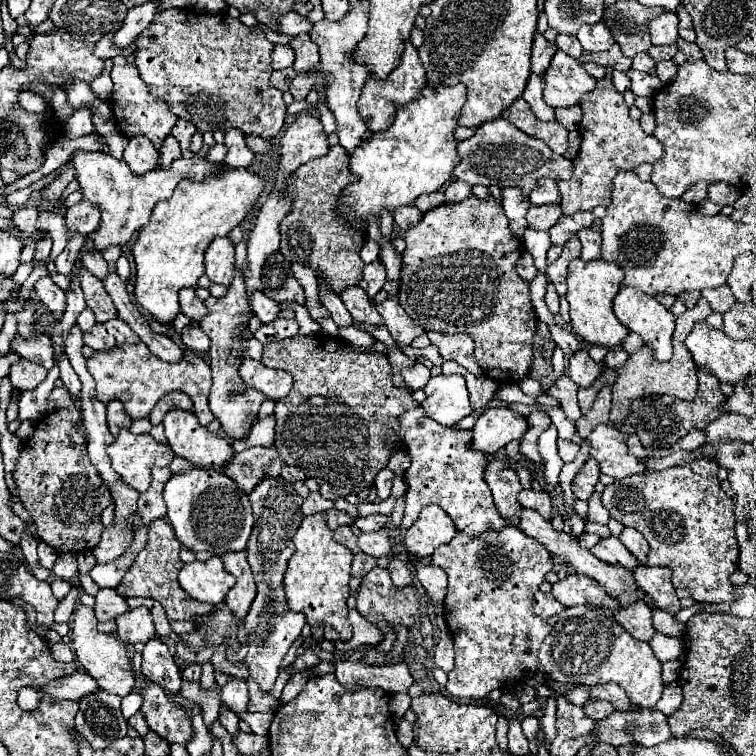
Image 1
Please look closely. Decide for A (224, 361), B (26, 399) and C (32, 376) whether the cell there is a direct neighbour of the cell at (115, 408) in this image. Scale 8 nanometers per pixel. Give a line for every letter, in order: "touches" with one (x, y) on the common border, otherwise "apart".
A: apart
B: apart
C: apart

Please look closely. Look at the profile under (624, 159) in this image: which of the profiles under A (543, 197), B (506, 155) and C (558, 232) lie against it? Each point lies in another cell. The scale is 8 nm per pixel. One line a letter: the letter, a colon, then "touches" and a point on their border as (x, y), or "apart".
A: touches (558, 190)
B: touches (570, 175)
C: touches (576, 212)

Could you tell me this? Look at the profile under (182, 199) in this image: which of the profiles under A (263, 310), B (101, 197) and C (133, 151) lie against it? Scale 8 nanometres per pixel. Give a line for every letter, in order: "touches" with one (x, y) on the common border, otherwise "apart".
A: apart
B: touches (174, 189)
C: apart

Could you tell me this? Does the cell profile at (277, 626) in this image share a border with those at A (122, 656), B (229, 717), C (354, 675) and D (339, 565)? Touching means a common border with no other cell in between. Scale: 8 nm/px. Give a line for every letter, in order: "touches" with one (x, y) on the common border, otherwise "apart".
A: apart
B: apart
C: apart
D: touches (284, 575)

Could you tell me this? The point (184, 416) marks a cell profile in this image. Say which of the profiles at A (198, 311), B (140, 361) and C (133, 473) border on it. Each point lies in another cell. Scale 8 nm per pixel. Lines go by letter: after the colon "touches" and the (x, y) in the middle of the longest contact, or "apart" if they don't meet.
A: apart
B: touches (198, 418)
C: touches (171, 448)

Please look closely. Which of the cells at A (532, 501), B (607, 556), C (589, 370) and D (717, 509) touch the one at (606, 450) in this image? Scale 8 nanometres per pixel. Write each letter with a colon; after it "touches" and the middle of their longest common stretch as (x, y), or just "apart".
A: apart
B: apart
C: apart
D: touches (631, 474)

